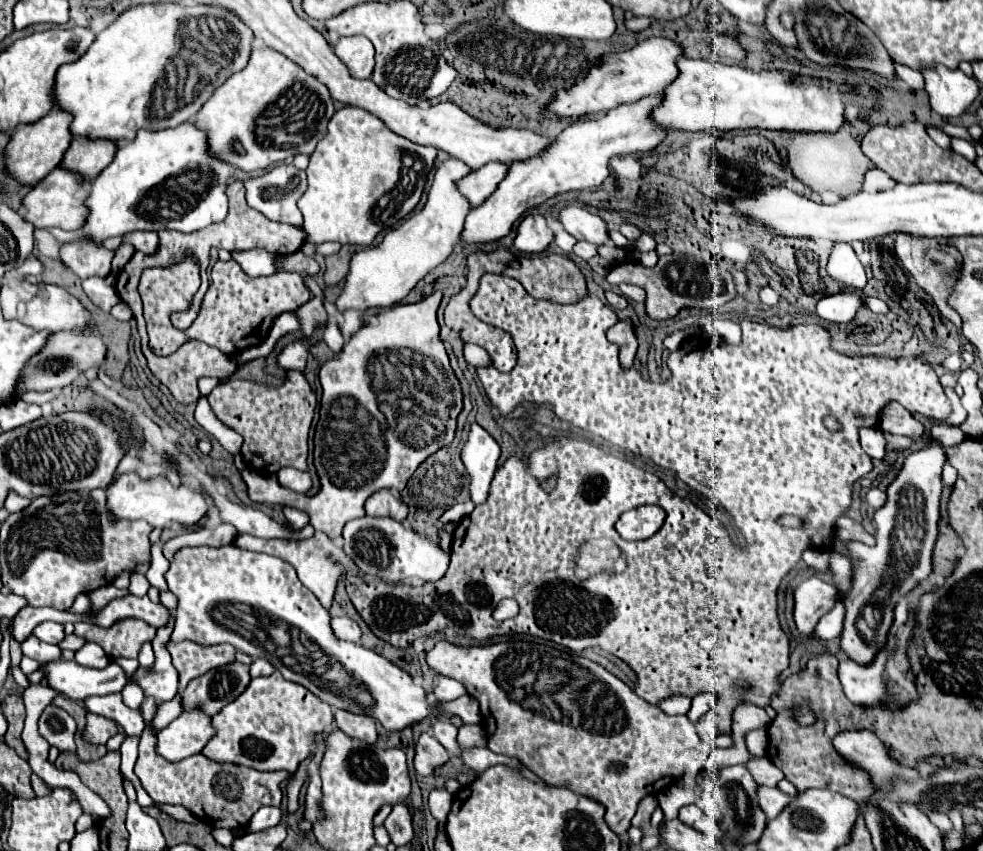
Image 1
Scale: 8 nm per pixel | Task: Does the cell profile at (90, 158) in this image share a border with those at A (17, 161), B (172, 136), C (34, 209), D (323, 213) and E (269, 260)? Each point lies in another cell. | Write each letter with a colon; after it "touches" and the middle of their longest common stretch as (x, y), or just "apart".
A: touches (66, 151)
B: touches (109, 164)
C: touches (76, 172)
D: apart
E: apart

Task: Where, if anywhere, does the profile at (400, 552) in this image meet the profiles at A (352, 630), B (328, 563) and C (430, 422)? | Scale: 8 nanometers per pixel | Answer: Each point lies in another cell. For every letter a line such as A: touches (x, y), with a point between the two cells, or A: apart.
A: apart
B: touches (351, 560)
C: touches (351, 520)

